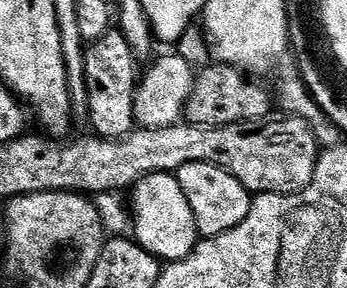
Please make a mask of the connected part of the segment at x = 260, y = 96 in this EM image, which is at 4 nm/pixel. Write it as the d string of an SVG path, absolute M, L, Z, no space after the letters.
M211 63L204 73L200 72L195 78L195 90L191 92L191 98L187 103L186 118L190 121L192 125L242 125L245 121L258 121L260 119L266 119L272 116L273 109L271 109L271 101L273 105L273 93L266 89L263 85L258 85L258 80L252 79L248 74L244 73L241 69L234 69L231 65L225 65L222 63Z

